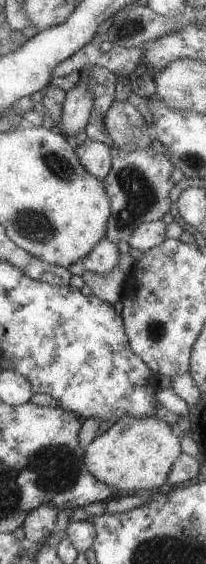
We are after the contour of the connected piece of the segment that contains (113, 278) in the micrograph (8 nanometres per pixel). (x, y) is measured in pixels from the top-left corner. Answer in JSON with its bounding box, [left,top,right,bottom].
[81,266,127,305]

